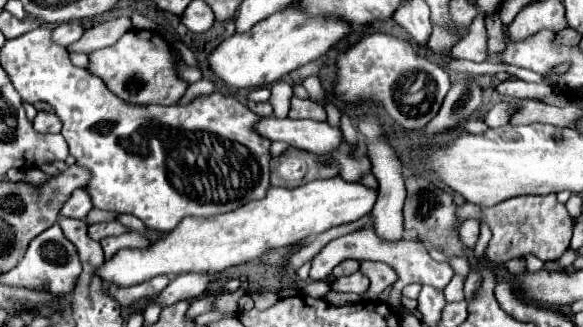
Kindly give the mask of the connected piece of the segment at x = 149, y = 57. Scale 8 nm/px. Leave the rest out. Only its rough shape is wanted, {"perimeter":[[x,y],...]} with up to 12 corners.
{"perimeter":[[126,32],[88,70],[132,104],[176,104],[166,40]]}

